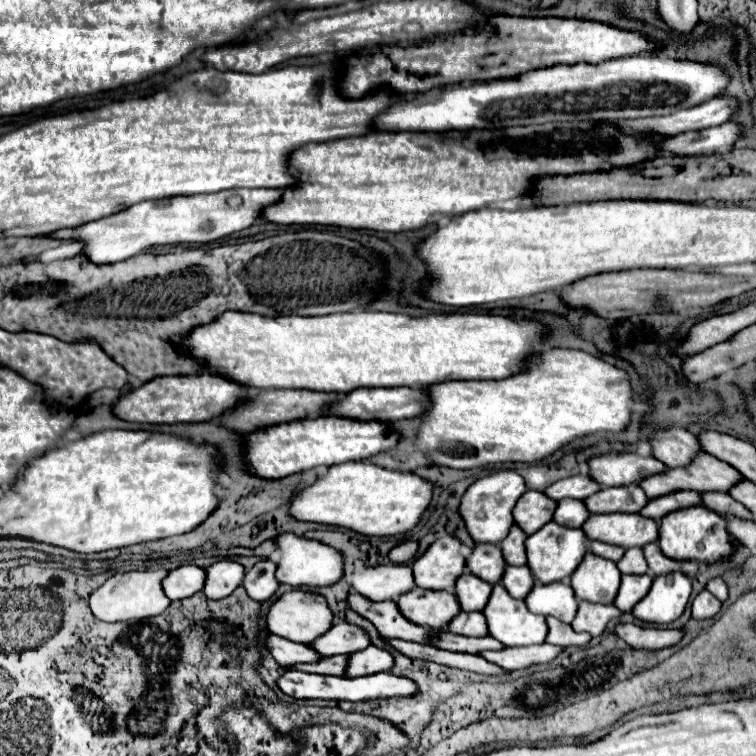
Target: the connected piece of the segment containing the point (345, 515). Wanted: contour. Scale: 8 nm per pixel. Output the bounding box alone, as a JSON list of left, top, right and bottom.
[290,462,434,536]

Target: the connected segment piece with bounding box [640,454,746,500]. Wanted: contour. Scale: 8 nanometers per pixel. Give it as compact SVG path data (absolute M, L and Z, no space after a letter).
M700 454L692 464L688 464L688 468L668 470L664 472L664 476L650 476L640 486L646 496L654 500L680 490L694 490L698 494L730 492L732 486L744 480L746 478L730 464L724 464L722 460L708 454Z

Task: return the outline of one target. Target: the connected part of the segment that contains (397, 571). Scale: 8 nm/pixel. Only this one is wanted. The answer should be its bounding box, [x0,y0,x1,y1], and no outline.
[352,564,414,602]

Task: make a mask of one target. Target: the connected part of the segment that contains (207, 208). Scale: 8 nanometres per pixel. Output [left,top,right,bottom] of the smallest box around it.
[50,188,292,264]

